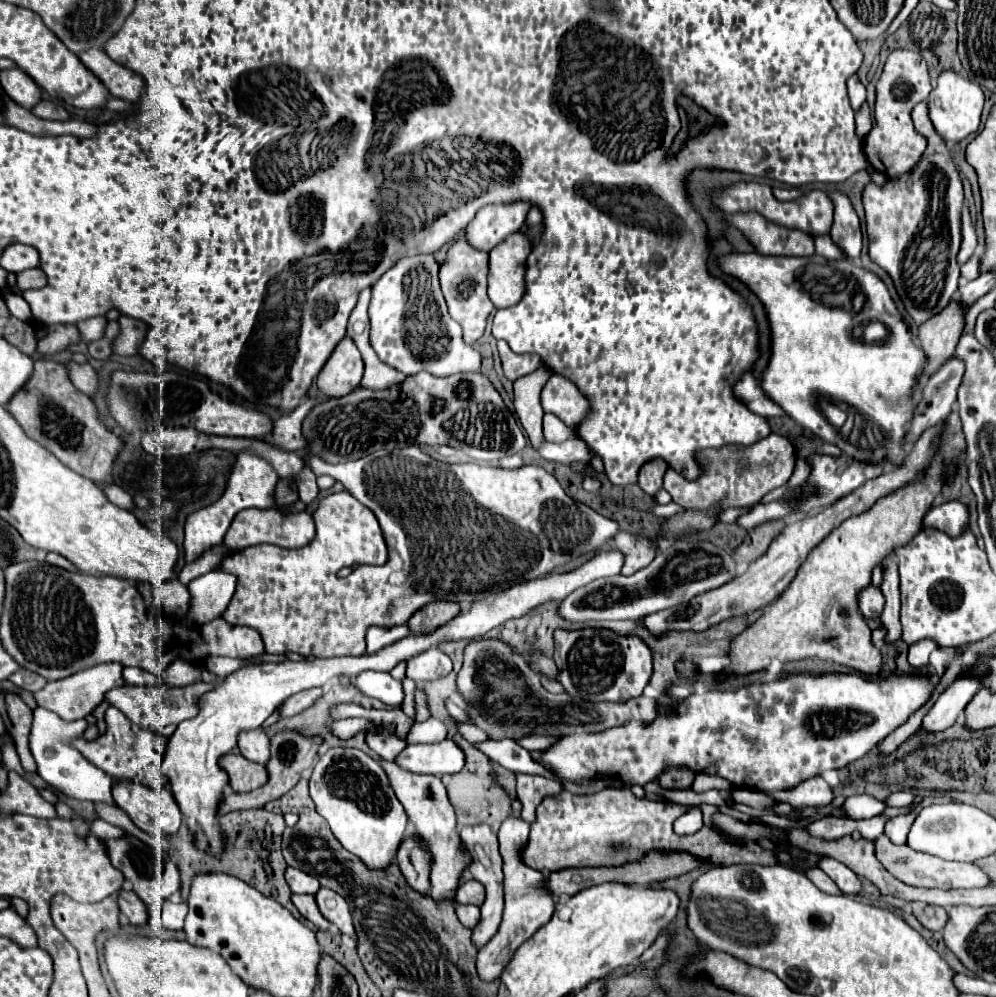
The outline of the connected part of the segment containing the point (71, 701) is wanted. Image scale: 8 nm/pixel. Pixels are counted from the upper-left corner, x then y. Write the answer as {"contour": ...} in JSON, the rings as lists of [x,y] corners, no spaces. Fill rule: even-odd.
{"contour":[[[102,663],[90,669],[84,669],[76,675],[70,675],[68,679],[60,679],[60,681],[48,681],[44,689],[40,689],[38,693],[34,693],[36,703],[44,709],[50,709],[54,713],[58,713],[62,719],[66,721],[74,721],[74,719],[82,719],[86,715],[92,713],[92,709],[96,705],[102,703],[102,697],[106,691],[114,689],[114,687],[122,687],[122,669],[120,663]]]}

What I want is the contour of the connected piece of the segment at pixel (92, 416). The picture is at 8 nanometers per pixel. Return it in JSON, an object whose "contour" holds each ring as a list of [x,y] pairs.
{"contour":[[[36,359],[32,379],[16,393],[16,399],[10,399],[8,411],[20,423],[26,435],[40,441],[42,447],[54,453],[66,467],[88,477],[96,485],[114,483],[112,465],[124,447],[124,441],[100,419],[94,401],[76,391],[64,363]]]}

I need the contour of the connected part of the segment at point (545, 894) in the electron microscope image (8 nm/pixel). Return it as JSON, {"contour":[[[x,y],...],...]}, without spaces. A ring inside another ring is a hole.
{"contour":[[[510,817],[502,823],[500,831],[498,831],[498,841],[500,841],[500,855],[504,859],[504,897],[506,897],[506,905],[504,905],[504,915],[502,915],[502,923],[496,931],[496,935],[478,951],[478,975],[484,981],[494,981],[496,977],[502,975],[504,967],[510,963],[510,959],[514,957],[516,949],[528,941],[534,931],[538,931],[542,925],[546,925],[554,913],[556,901],[552,897],[552,893],[548,891],[546,879],[540,871],[528,867],[522,859],[522,851],[528,843],[528,831],[530,825],[520,819],[520,817]]]}

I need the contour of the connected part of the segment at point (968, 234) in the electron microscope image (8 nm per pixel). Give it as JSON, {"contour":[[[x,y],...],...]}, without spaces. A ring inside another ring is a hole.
{"contour":[[[964,207],[962,209],[962,245],[960,245],[960,251],[958,251],[958,265],[960,267],[972,257],[974,249],[976,249],[976,231],[974,231],[970,213]]]}

